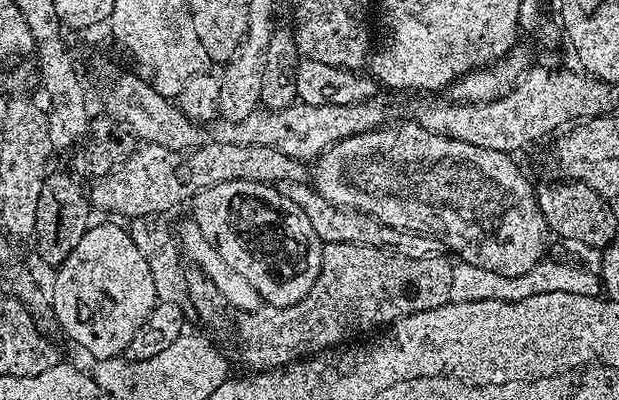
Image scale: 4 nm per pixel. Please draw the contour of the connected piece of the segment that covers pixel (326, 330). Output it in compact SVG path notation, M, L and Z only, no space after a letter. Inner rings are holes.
M325 243L322 246L322 265L320 266L320 272L314 281L314 285L310 285L310 291L306 293L306 297L302 297L302 301L294 301L294 305L286 305L285 307L265 306L259 311L241 311L235 316L237 318L236 339L240 342L236 347L236 355L248 366L245 368L251 369L253 372L274 371L277 367L282 367L289 363L299 363L301 359L318 355L322 351L339 348L345 341L355 340L359 336L356 334L363 327L370 326L371 323L376 327L381 326L380 328L383 328L385 325L391 324L393 321L399 319L403 314L413 315L415 311L425 311L426 309L441 307L442 304L452 299L450 281L452 280L452 268L454 266L453 260L443 259L441 255L440 253L435 253L419 259L418 257L400 256L395 251L374 248L368 244Z

